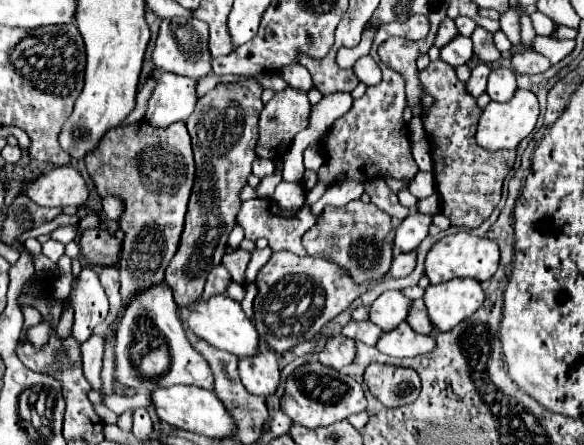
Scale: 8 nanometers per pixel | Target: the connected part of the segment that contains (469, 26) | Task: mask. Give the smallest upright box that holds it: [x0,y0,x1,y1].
[455,17,477,37]

